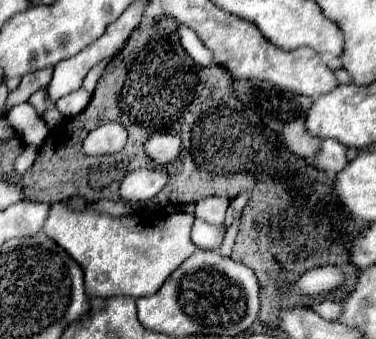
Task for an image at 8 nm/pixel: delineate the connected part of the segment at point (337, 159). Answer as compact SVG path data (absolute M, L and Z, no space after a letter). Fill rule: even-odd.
M323 139L321 143L321 151L315 159L315 167L323 169L329 175L337 175L347 167L349 159L347 159L347 147L341 145L335 139Z

